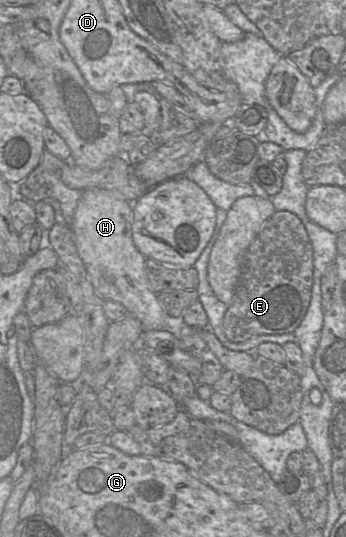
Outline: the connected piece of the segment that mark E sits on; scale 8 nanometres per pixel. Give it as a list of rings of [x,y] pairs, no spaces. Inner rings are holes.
[[[278,211],[265,222],[248,247],[234,299],[223,319],[226,337],[235,343],[258,335],[293,333],[311,300],[313,249],[302,221],[289,211]]]

